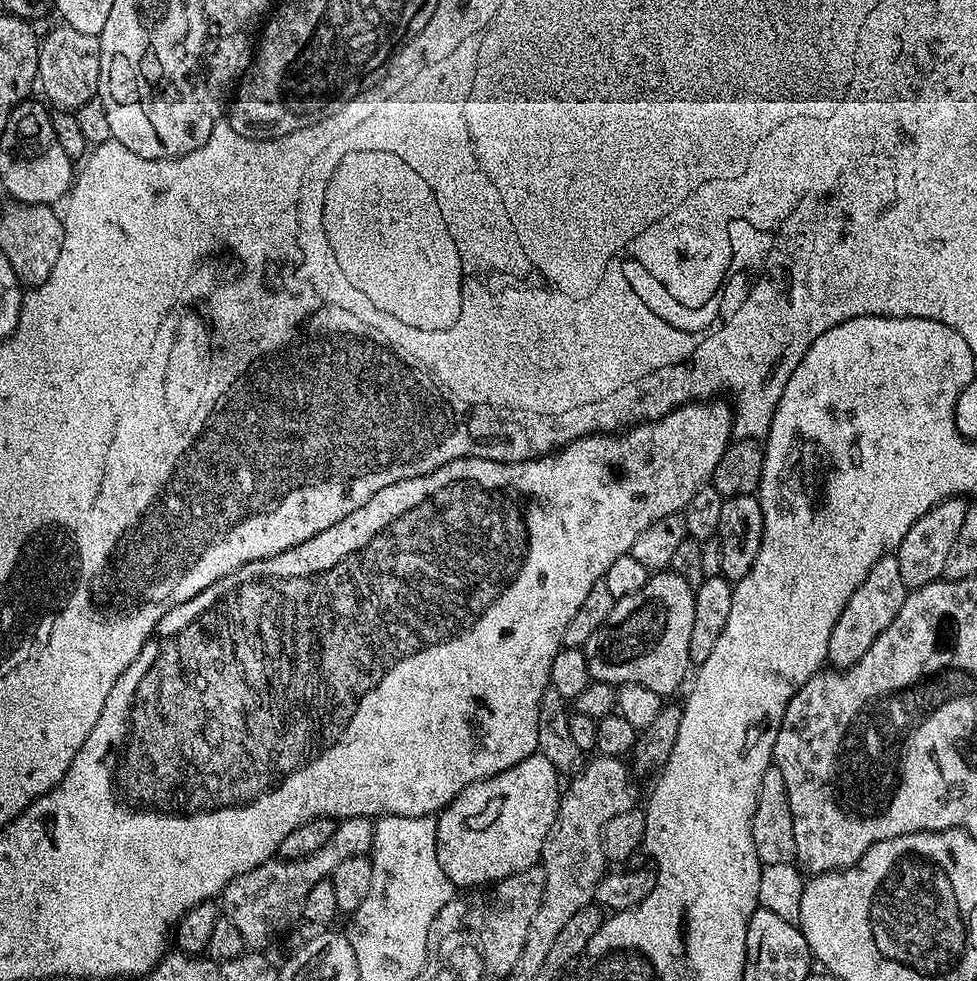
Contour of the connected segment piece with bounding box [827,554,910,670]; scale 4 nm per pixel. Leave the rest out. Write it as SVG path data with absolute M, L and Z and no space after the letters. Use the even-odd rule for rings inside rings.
M895 554L878 558L878 562L870 566L870 574L866 574L862 586L858 586L858 590L850 594L850 602L846 602L842 614L838 614L834 630L830 630L827 663L836 670L854 666L858 658L862 658L862 654L866 654L866 650L870 650L870 646L878 642L878 634L882 634L882 630L886 630L886 626L894 622L898 610L902 610L902 602L906 602L909 591L902 582L902 573Z

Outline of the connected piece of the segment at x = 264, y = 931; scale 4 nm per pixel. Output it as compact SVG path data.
M355 816L349 820L339 821L330 834L330 839L314 854L301 860L282 860L273 858L265 864L259 864L254 870L236 877L225 886L222 893L223 919L234 922L238 934L242 934L245 945L260 950L267 940L276 935L287 933L302 916L302 909L306 902L306 894L318 882L331 877L334 866L346 862L351 856L368 856L372 851L374 838L374 824L367 816Z

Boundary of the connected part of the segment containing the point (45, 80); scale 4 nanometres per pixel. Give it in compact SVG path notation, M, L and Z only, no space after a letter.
M59 27L48 37L43 37L38 62L38 88L44 91L43 99L53 109L75 112L86 106L86 102L97 99L100 90L100 41L90 34L82 34L82 30Z

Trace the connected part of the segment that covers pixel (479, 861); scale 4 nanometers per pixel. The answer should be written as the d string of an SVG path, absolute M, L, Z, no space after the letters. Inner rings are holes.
M539 754L463 788L436 816L436 857L446 878L450 878L457 889L476 890L481 886L491 886L510 874L537 867L546 834L550 834L550 826L556 821L561 795L560 773L550 758Z

